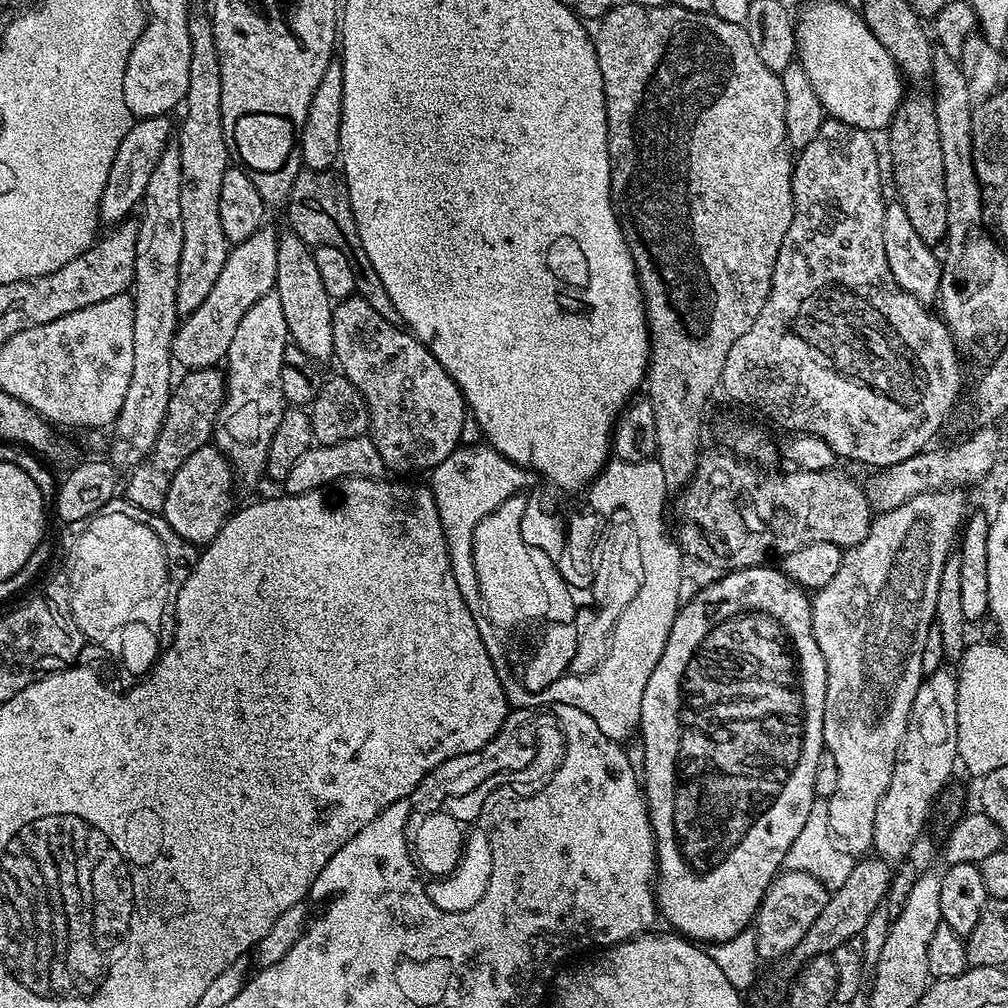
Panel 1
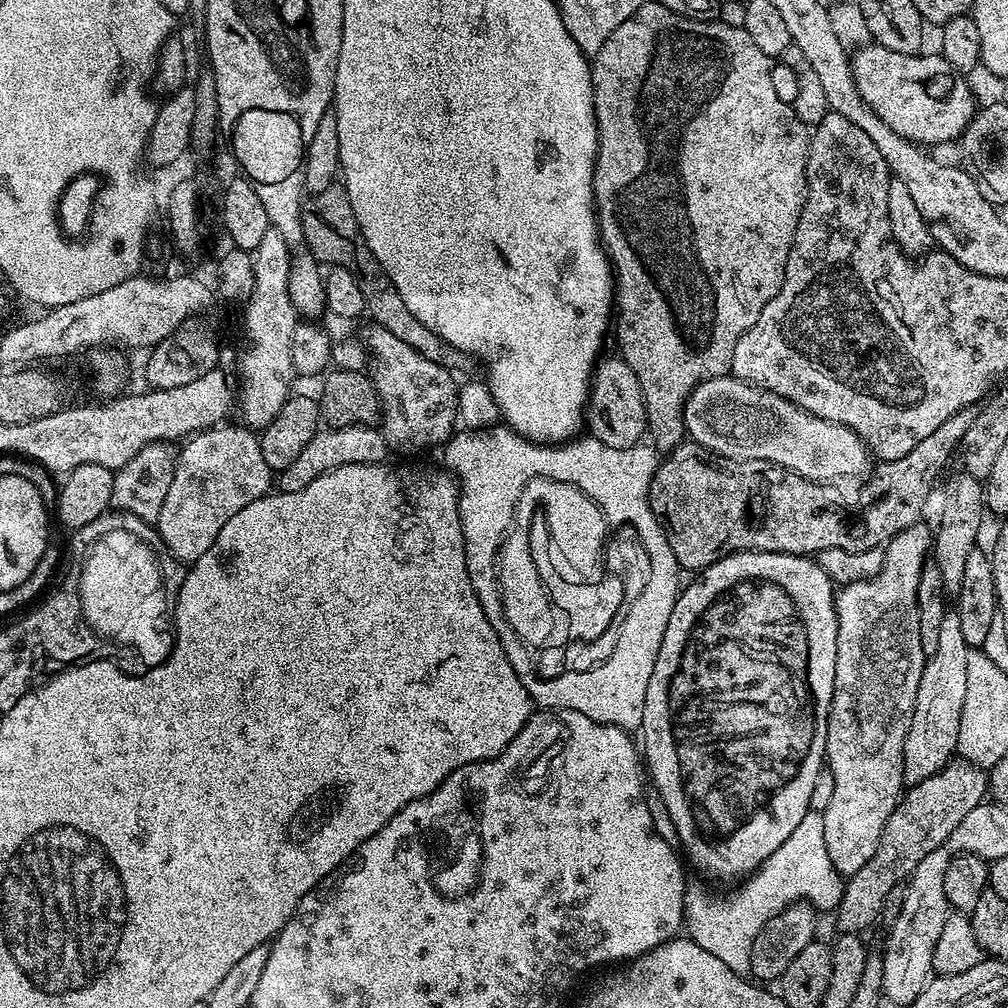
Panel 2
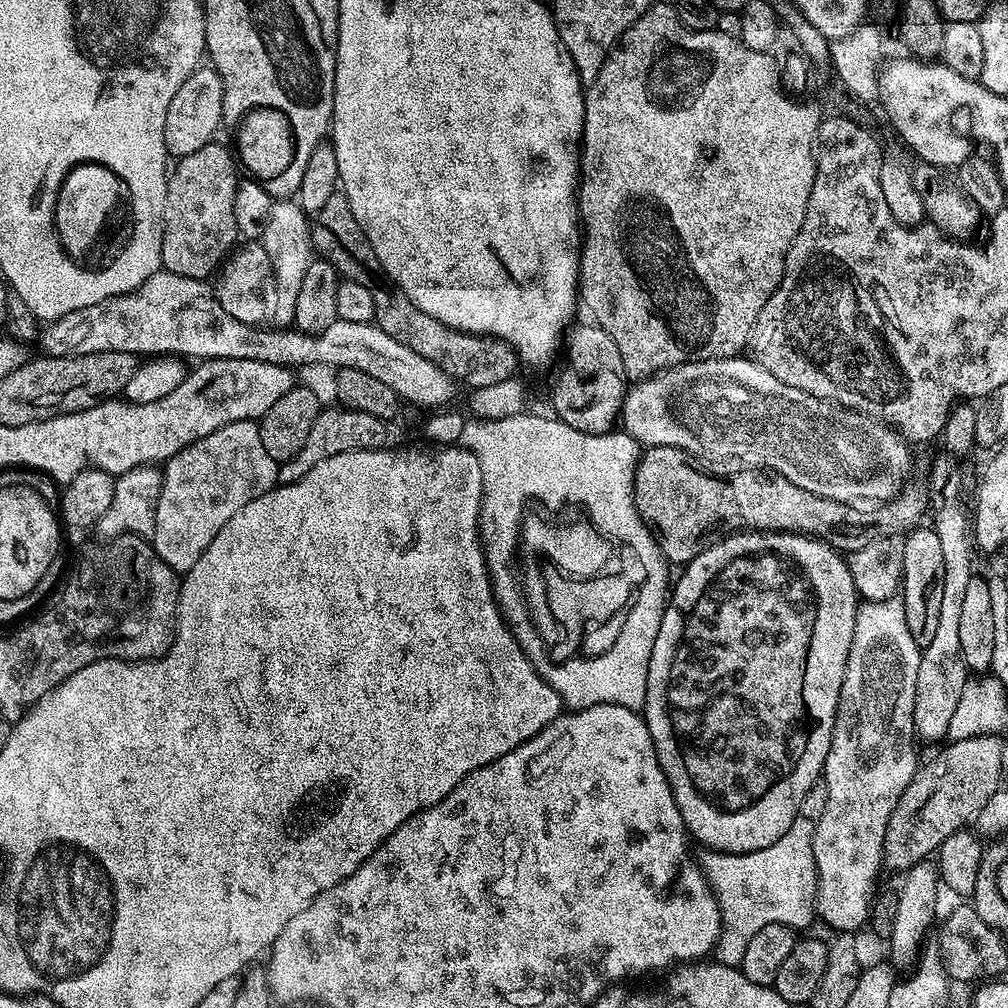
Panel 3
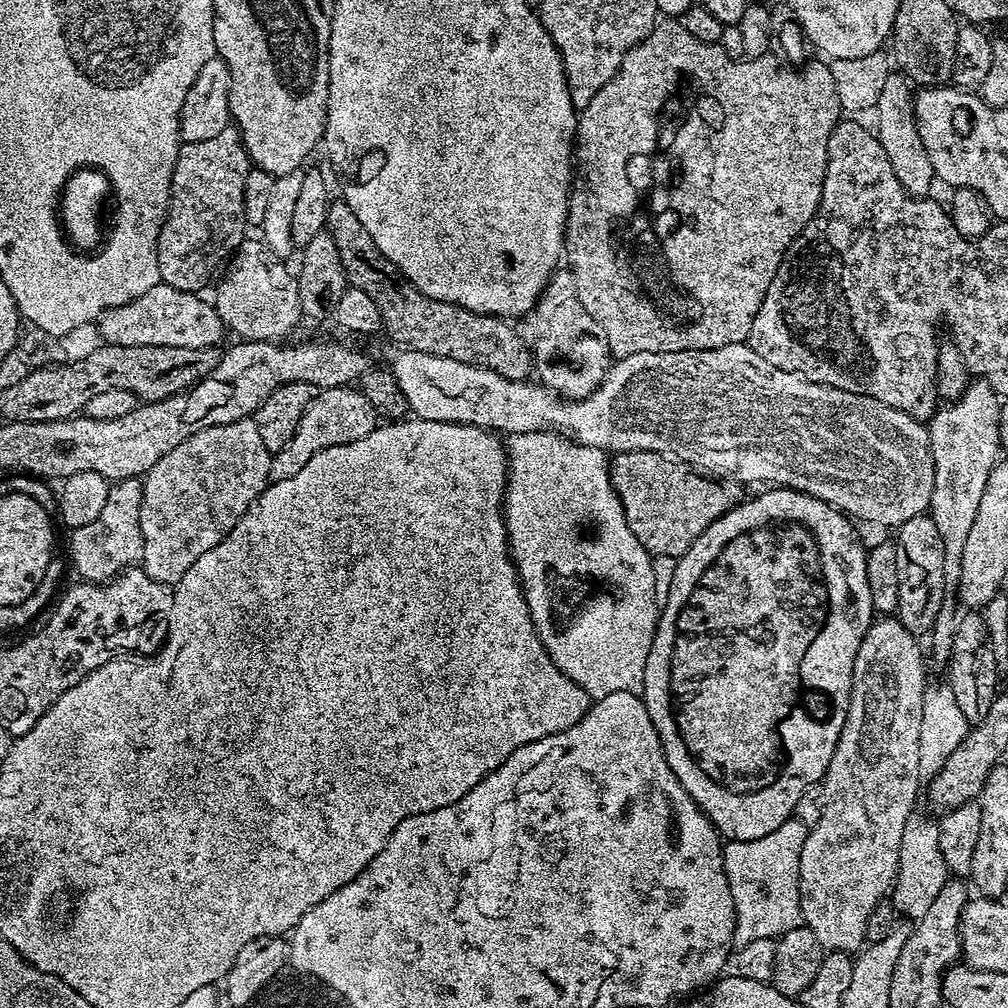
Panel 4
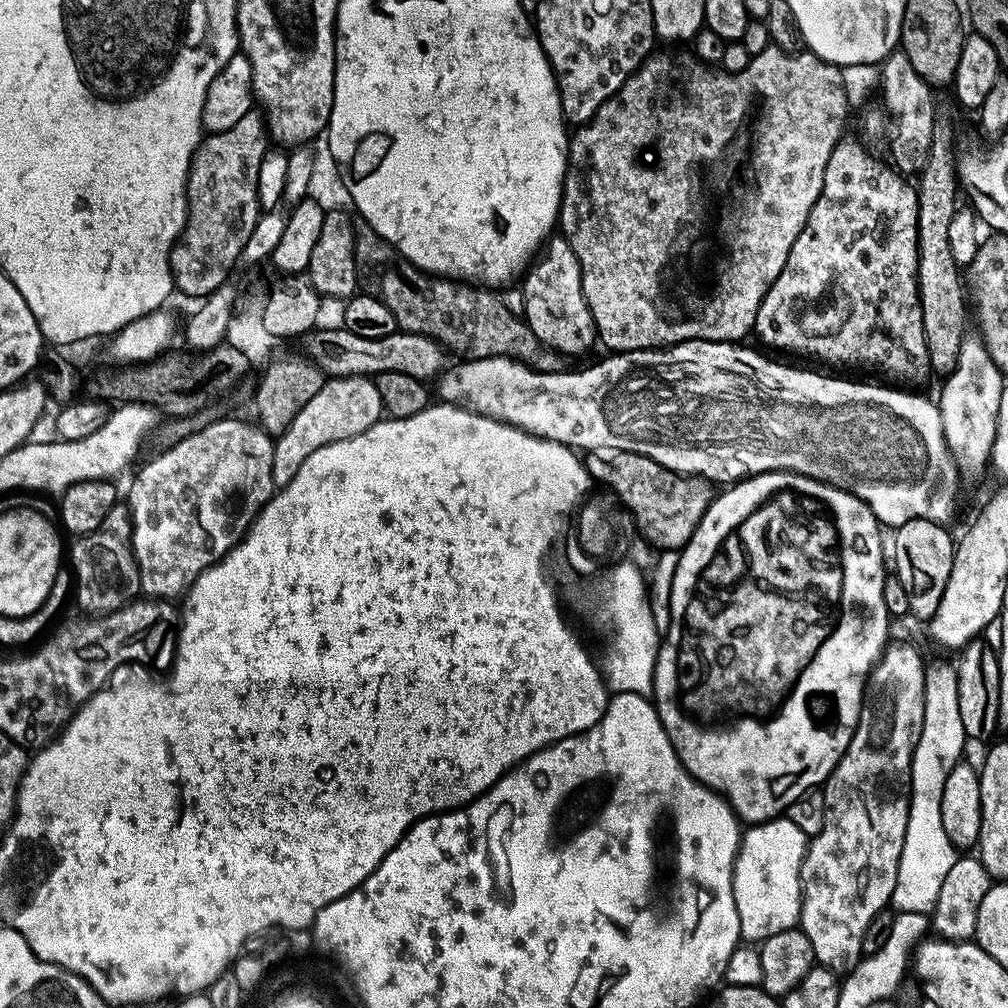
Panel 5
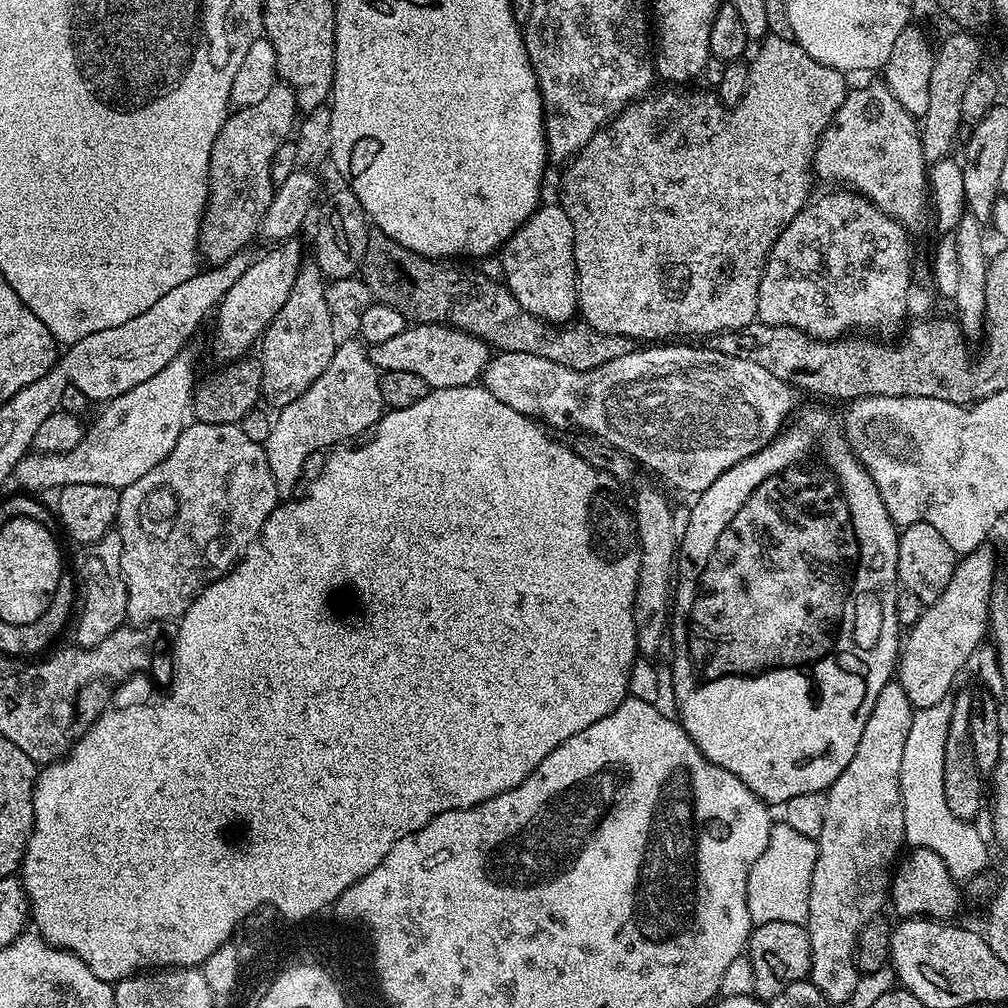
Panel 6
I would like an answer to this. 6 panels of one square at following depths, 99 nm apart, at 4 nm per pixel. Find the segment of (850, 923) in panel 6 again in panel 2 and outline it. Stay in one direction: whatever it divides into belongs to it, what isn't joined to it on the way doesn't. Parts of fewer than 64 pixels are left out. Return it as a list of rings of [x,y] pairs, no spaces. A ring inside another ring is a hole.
[[[917,522],[893,536],[884,548],[884,561],[873,576],[845,584],[836,592],[836,621],[838,622],[838,650],[836,651],[836,665],[834,666],[834,694],[828,711],[828,729],[826,730],[826,766],[830,774],[834,774],[834,795],[830,797],[830,806],[824,811],[824,825],[826,826],[826,854],[830,854],[830,862],[837,872],[845,877],[853,876],[870,858],[874,858],[874,850],[878,850],[878,842],[884,833],[886,822],[890,814],[900,802],[905,791],[904,782],[904,743],[906,734],[910,730],[910,722],[914,714],[914,702],[918,698],[918,682],[922,678],[924,661],[926,659],[922,650],[922,638],[918,630],[918,578],[922,578],[924,565],[929,563],[930,553],[934,548],[934,532],[927,528],[924,522]]]

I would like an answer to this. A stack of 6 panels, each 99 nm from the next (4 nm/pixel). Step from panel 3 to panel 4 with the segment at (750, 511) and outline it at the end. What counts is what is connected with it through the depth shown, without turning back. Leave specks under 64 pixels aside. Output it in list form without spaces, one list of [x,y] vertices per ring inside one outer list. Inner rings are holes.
[[[618,452],[611,457],[610,471],[612,485],[622,502],[622,510],[626,514],[628,529],[642,542],[646,551],[653,557],[672,556],[679,558],[707,528],[718,518],[722,518],[737,504],[745,499],[745,489],[735,480],[713,478],[671,456],[663,456],[660,452]]]

